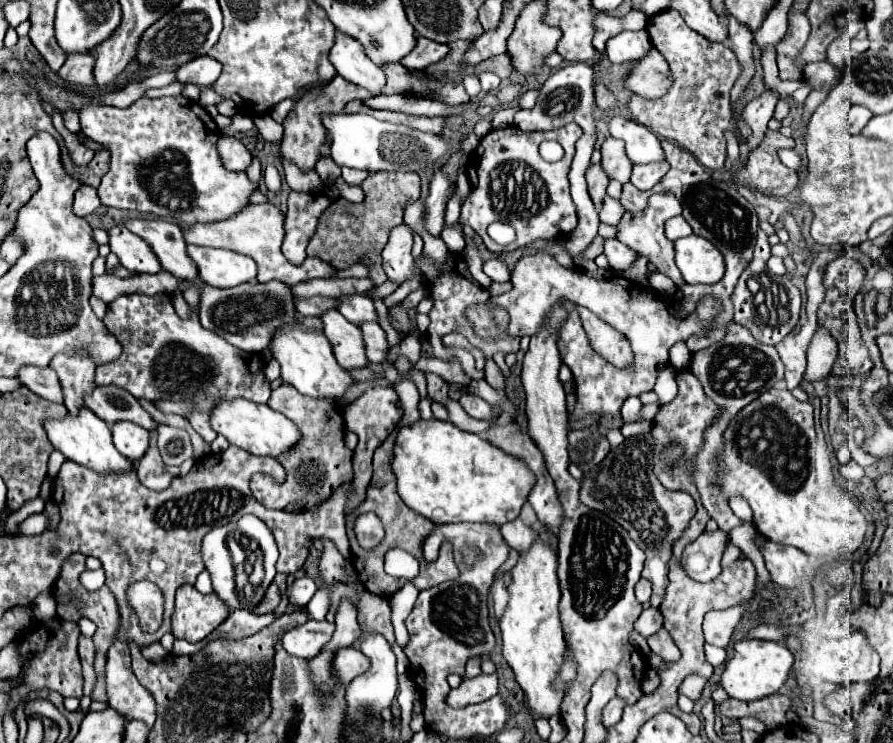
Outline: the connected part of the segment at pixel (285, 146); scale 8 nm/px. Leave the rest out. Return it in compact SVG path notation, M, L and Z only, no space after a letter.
M334 76L328 84L324 86L316 86L310 88L298 102L296 106L290 110L290 114L284 120L284 138L280 142L280 154L286 160L292 160L298 168L302 170L312 170L316 160L320 158L320 148L326 142L326 128L322 126L322 116L324 114L340 114L344 112L344 106L350 100L368 98L368 92L364 92L364 88L360 86L352 86L352 82L342 80L340 76Z

